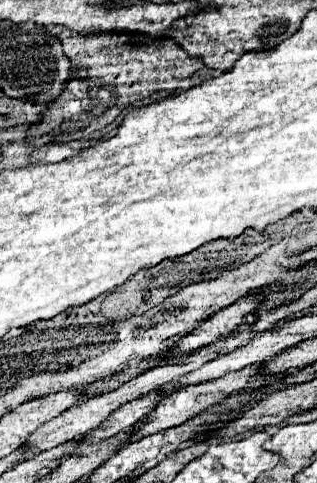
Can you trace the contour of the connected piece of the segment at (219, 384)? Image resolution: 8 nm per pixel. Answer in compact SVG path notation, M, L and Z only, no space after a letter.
M253 363L251 367L245 367L243 371L233 371L233 373L227 373L219 379L211 379L207 383L197 383L197 385L189 385L189 387L183 387L179 391L175 391L173 395L167 395L157 407L155 411L145 419L141 421L139 425L139 431L135 431L135 435L131 437L131 441L139 441L147 435L153 435L153 433L159 433L159 431L165 431L169 427L177 427L177 425L183 425L187 419L207 411L209 407L213 407L215 403L221 403L223 399L227 399L227 395L233 395L233 393L239 393L247 387L247 383L259 375L259 367L263 367L263 363Z

